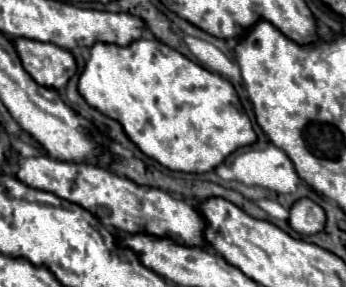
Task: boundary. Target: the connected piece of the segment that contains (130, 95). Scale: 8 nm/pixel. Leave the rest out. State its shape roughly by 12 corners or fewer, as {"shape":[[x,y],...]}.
{"shape":[[96,43],[78,91],[172,171],[256,143],[232,83]]}

